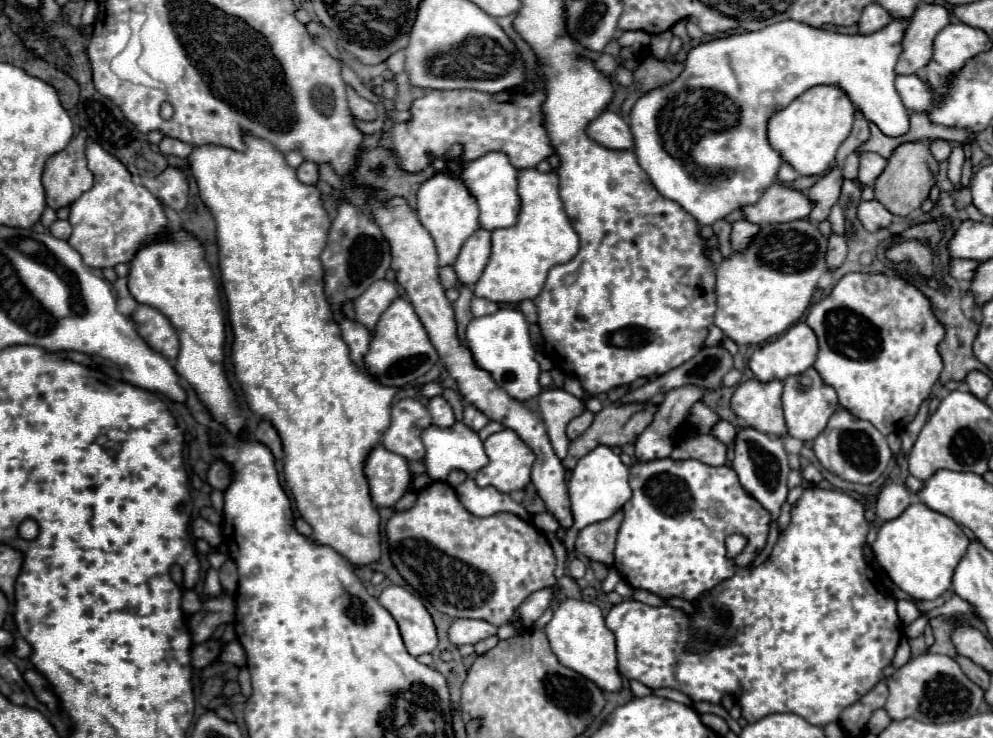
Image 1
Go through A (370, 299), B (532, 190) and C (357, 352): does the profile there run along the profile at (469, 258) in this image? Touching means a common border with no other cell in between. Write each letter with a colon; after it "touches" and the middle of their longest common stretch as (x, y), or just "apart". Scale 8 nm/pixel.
A: apart
B: touches (487, 261)
C: apart

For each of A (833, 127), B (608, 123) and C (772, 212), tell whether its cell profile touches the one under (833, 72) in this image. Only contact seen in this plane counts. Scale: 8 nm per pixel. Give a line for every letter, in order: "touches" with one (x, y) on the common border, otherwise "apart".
A: touches (791, 102)
B: touches (631, 133)
C: touches (761, 196)

